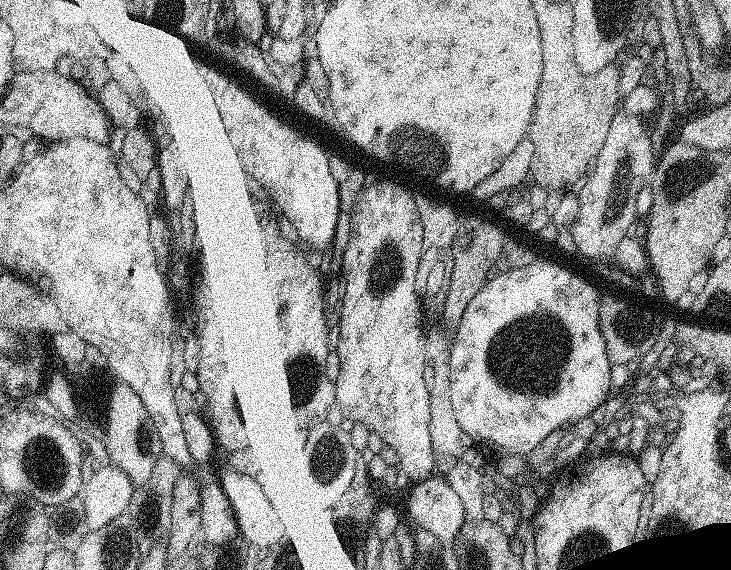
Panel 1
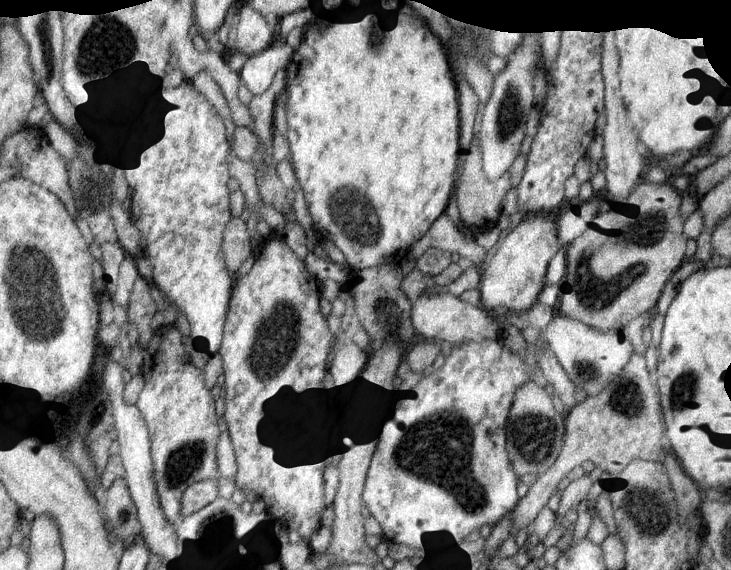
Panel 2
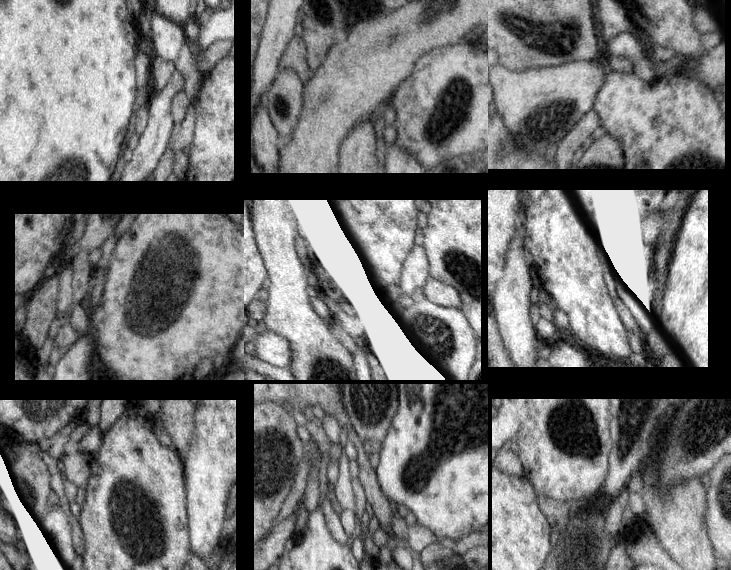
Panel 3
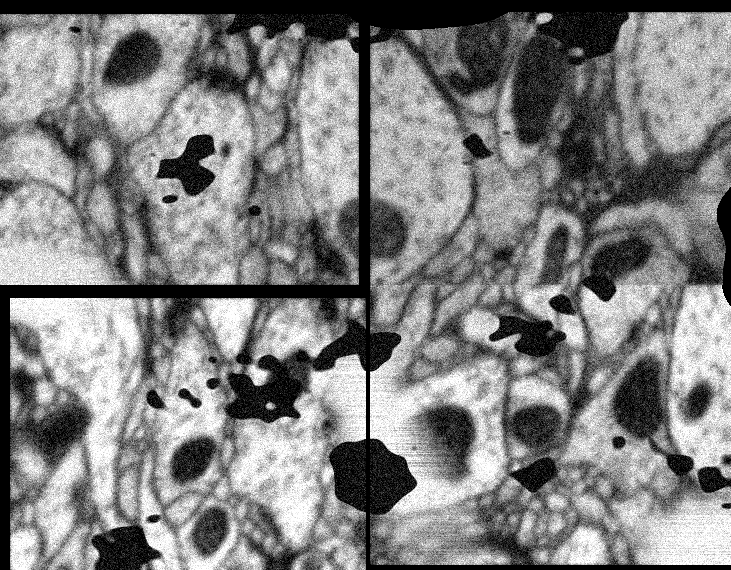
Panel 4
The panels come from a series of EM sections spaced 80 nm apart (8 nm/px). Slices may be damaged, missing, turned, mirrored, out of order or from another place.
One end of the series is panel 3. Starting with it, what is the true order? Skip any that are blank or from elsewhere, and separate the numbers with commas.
3, 2, 4, 1

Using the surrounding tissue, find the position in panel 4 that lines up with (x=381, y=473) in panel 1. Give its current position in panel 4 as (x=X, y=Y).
(x=263, y=545)

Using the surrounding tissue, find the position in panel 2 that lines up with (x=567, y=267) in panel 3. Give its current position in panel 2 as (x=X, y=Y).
(x=561, y=136)

